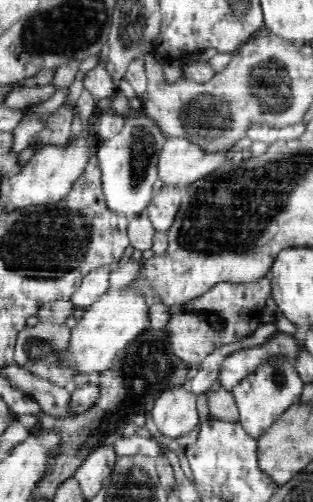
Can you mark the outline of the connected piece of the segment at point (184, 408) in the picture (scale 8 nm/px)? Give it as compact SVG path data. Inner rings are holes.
M183 386L163 390L154 401L152 418L158 431L168 438L188 435L199 424L196 398Z

